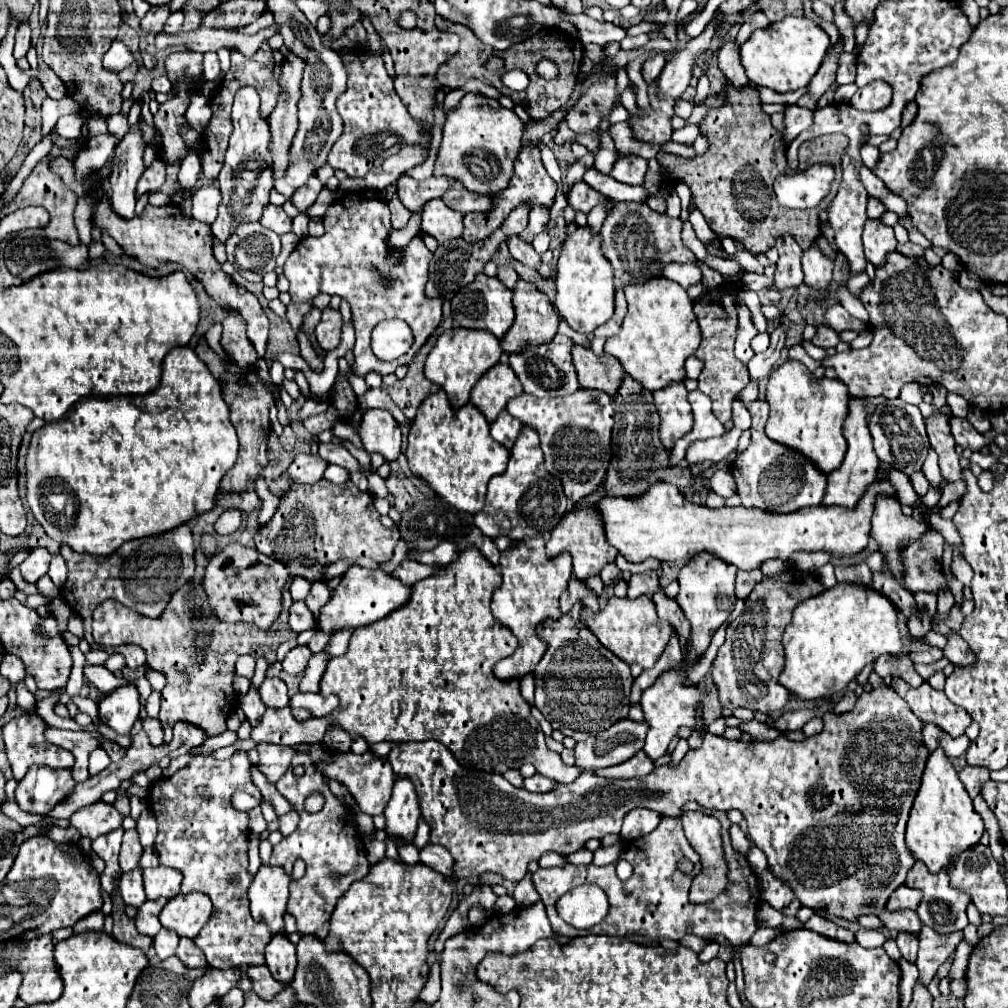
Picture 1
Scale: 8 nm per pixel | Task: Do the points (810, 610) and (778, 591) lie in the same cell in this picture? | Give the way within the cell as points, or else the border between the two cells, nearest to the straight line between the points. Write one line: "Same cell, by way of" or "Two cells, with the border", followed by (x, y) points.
Two cells, with the border (781, 684), (778, 682), (778, 678), (785, 662), (782, 646), (784, 630), (791, 622), (794, 608), (808, 600), (808, 598), (822, 593), (823, 590)

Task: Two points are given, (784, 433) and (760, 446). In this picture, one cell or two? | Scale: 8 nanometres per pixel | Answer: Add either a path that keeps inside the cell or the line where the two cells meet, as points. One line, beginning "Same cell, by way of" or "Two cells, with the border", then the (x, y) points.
Two cells, with the border (765, 400), (769, 406), (769, 416), (765, 425), (766, 436), (770, 440), (779, 442), (791, 448), (794, 452), (802, 454), (820, 472), (827, 475)

